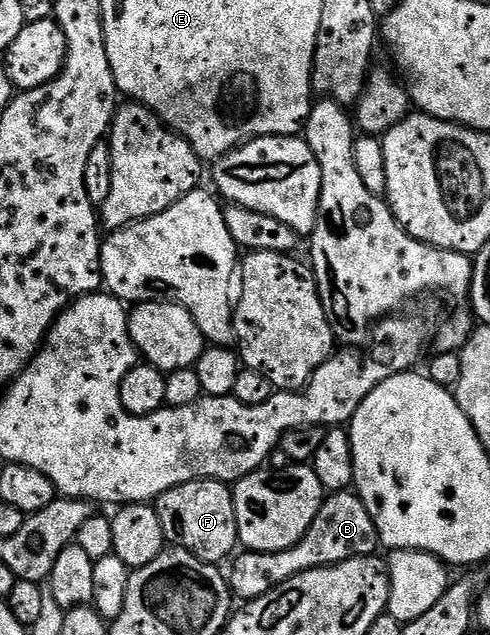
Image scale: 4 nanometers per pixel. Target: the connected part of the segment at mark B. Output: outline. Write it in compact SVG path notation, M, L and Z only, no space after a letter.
M357 492L332 493L323 500L312 527L308 527L305 535L292 547L271 553L239 552L233 558L235 561L230 573L228 569L230 592L237 600L239 597L239 602L255 601L260 595L304 571L339 565L353 557L373 557L379 552L378 549L380 542L376 523L372 523L372 515L368 515L368 507L364 507Z

